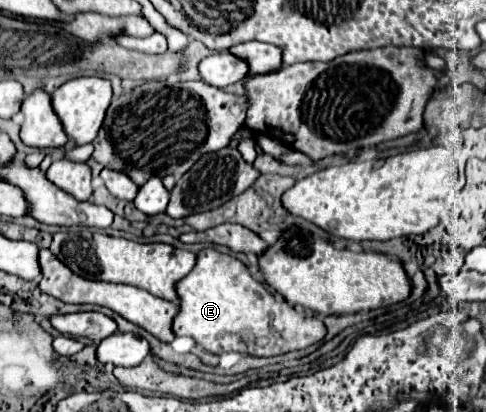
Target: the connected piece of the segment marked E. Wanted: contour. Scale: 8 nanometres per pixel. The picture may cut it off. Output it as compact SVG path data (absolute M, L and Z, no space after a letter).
M213 248L197 254L195 268L175 288L179 294L179 314L173 320L173 332L193 338L211 354L243 352L259 358L277 356L307 348L327 334L325 324L317 316L305 316L285 300L275 298L249 274L249 268L241 260Z

